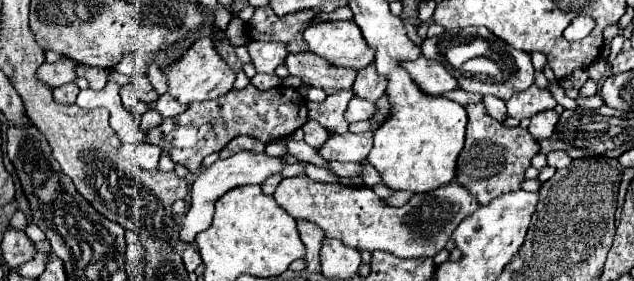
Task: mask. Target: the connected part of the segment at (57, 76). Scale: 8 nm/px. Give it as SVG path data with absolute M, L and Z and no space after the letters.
M60 59L56 63L44 63L40 69L38 69L38 77L50 85L52 89L58 87L58 85L64 85L64 83L72 83L76 79L76 67L74 67L74 61L70 59Z

